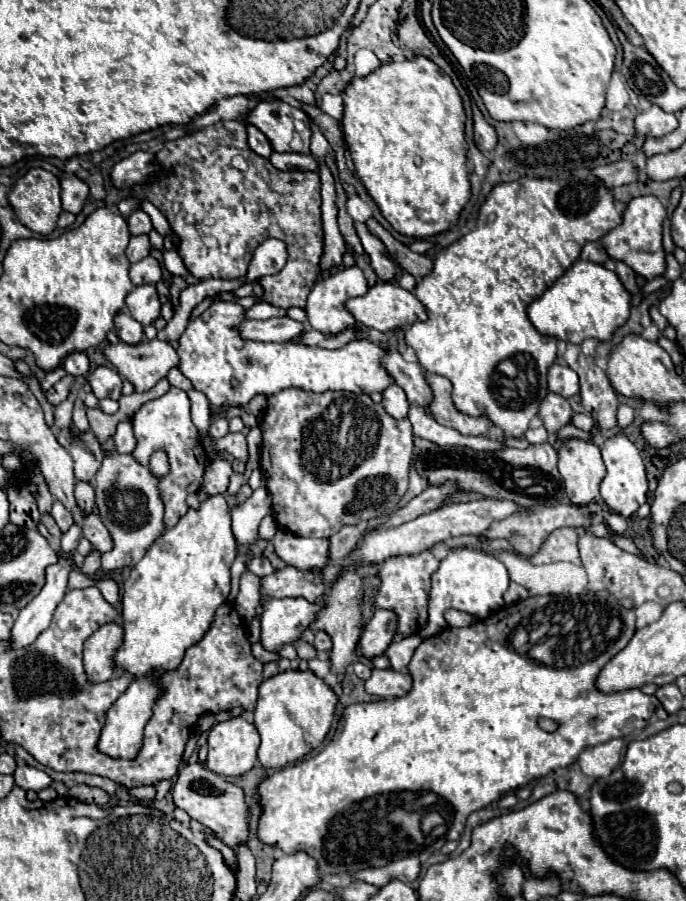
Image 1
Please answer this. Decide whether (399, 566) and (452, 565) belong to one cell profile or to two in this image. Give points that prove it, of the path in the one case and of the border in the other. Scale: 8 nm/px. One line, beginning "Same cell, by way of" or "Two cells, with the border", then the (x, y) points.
Two cells, with the border (419, 634), (420, 629), (423, 629), (424, 625), (428, 622), (431, 580), (432, 575), (439, 569), (440, 560)

